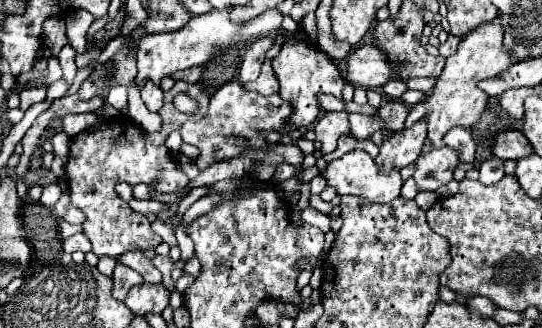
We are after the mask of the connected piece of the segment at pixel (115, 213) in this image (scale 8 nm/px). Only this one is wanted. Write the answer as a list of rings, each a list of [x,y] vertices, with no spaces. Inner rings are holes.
[[[177,81],[168,91],[164,93],[164,107],[160,109],[162,117],[162,129],[160,133],[146,133],[128,117],[116,117],[108,123],[110,133],[100,133],[100,131],[82,131],[76,137],[72,137],[70,143],[70,161],[66,165],[66,177],[70,185],[70,197],[72,203],[84,211],[86,221],[84,221],[84,235],[92,243],[92,251],[98,257],[112,257],[120,259],[126,251],[134,249],[154,249],[162,243],[162,239],[152,233],[150,221],[146,215],[140,215],[130,209],[126,201],[122,201],[114,187],[118,181],[132,181],[132,185],[139,183],[152,184],[155,190],[162,193],[170,193],[176,189],[182,189],[188,185],[188,177],[178,169],[178,165],[170,159],[170,151],[166,149],[166,139],[174,129],[180,129],[188,119],[198,121],[206,115],[208,111],[208,101],[210,95],[200,87],[200,85],[188,85],[185,81]],[[178,93],[186,93],[190,97],[204,97],[204,103],[198,103],[196,113],[186,115],[180,113],[174,107],[174,97]]]

